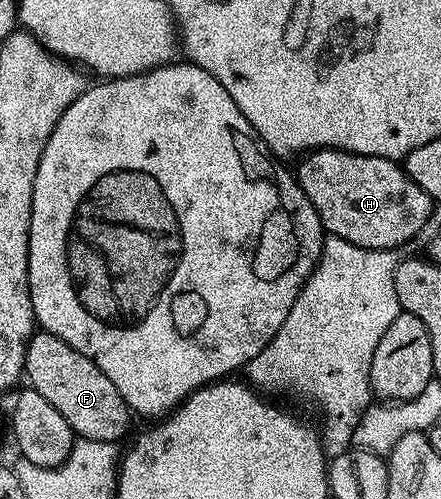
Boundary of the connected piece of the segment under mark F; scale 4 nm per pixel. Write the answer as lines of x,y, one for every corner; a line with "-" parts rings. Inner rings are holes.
42,329
36,330
27,343
23,370
25,379
31,382
28,383
30,390
41,393
41,397
45,397
45,401
49,401
49,405
69,421
78,438
114,444
115,439
121,438
126,431
129,408
121,393
117,393
113,381
109,381
109,377
105,377
89,357
65,345
61,337

